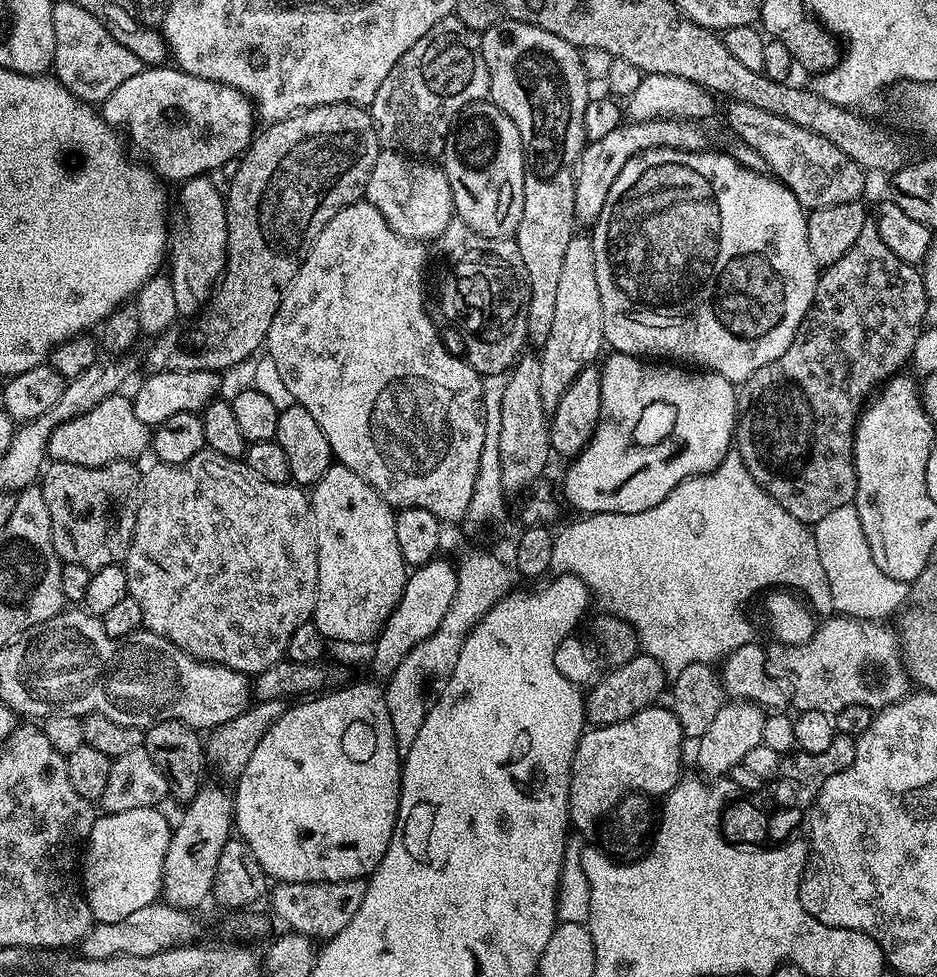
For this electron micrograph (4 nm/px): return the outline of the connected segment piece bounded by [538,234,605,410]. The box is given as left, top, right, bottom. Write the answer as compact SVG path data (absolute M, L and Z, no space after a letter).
M577 234L570 238L566 255L562 261L562 275L558 281L558 295L554 310L554 326L539 349L541 372L538 374L542 406L549 410L562 402L562 394L570 382L582 374L582 370L593 363L600 348L605 347L602 326L602 298L598 294L598 278L594 278L594 246L588 234Z

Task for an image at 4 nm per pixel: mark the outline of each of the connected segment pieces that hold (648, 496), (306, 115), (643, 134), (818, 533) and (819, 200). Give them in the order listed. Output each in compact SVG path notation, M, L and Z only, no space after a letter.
M612 352L605 364L599 365L602 374L602 410L600 421L590 438L590 442L571 461L572 464L564 472L564 496L572 508L577 508L577 513L591 514L594 512L617 512L618 514L638 514L642 510L650 510L662 502L670 494L670 490L678 487L682 481L689 480L692 476L707 476L708 473L719 466L728 455L734 444L736 435L736 417L738 415L738 388L722 374L707 370L689 370L684 366L673 366L668 362L653 362L648 358Z
M327 104L306 108L276 124L268 124L265 129L239 157L238 170L227 181L224 213L228 227L228 253L220 283L216 285L211 300L189 323L193 323L189 328L170 327L149 343L152 345L144 356L149 373L190 370L223 373L224 368L232 368L243 360L251 361L265 347L270 322L274 322L284 291L290 286L294 274L298 274L314 238L322 234L326 222L330 222L338 210L365 199L371 170L382 149L367 107Z
M642 120L637 122L621 123L605 138L589 141L580 155L575 186L575 216L577 221L585 226L595 223L602 212L606 197L613 186L615 179L630 162L630 158L639 152L651 148L673 148L683 152L703 152L709 147L708 132L703 123L694 120Z
M852 504L838 506L838 510L818 521L814 535L818 558L822 558L822 570L826 570L826 582L830 582L830 598L834 598L839 615L851 616L853 620L884 622L889 619L887 616L895 617L905 607L904 599L906 602L910 596L909 585L878 570L878 562L874 562L874 554L870 554L856 507Z
M729 101L726 120L734 136L753 146L766 159L771 175L787 186L806 210L841 205L859 197L866 173L853 159L820 134L748 103Z

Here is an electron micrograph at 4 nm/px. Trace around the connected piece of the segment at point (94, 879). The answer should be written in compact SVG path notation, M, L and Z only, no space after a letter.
M154 807L97 815L82 852L82 891L88 897L95 923L118 922L126 918L126 914L134 914L134 910L142 910L142 906L150 906L161 899L166 850L172 841L174 828L168 823L167 815L160 811L159 807Z

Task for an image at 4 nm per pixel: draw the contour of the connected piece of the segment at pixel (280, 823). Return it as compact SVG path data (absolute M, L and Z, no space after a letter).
M364 680L361 684L352 684L349 688L340 688L337 692L317 695L315 698L296 702L285 707L282 718L262 734L262 742L258 742L254 754L250 754L250 762L246 762L246 770L234 784L234 828L239 839L250 846L254 858L258 858L258 866L276 882L342 882L343 880L363 880L371 876L373 870L382 862L386 850L390 846L392 831L396 825L396 815L400 805L400 769L402 759L395 746L394 730L391 729L390 714L387 713L384 701L385 689L379 684L371 684Z

